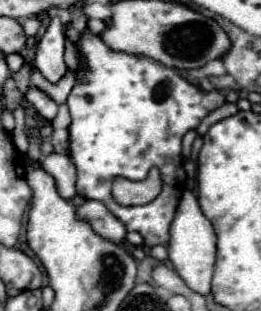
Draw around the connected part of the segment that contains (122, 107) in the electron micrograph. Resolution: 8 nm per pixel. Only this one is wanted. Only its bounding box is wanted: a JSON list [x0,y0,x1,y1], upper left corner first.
[67,29,225,247]

